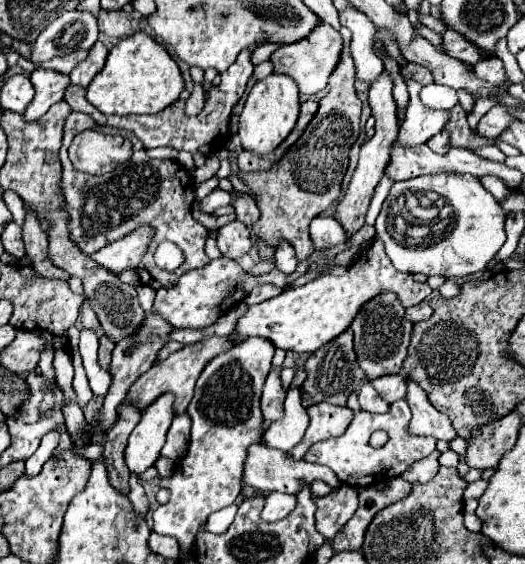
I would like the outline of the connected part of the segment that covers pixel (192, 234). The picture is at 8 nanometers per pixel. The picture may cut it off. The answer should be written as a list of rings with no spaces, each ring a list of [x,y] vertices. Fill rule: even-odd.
[[[72,113],[66,119],[62,143],[66,143],[60,147],[60,161],[62,161],[62,169],[64,169],[62,171],[62,187],[64,187],[64,197],[66,197],[66,209],[70,211],[70,237],[84,253],[90,255],[90,253],[102,249],[104,245],[112,243],[114,239],[128,235],[138,225],[146,223],[156,229],[156,235],[142,259],[142,269],[138,269],[140,281],[144,285],[148,285],[152,289],[160,289],[164,285],[166,287],[174,285],[186,271],[204,267],[210,261],[204,253],[208,229],[192,219],[194,179],[178,161],[150,159],[144,153],[144,145],[130,131],[102,127],[86,113]],[[84,129],[96,129],[96,131],[104,131],[104,133],[118,131],[120,135],[130,137],[132,139],[132,159],[126,161],[122,167],[116,167],[112,173],[106,173],[100,177],[76,171],[72,167],[66,151],[68,151],[72,137]],[[162,241],[176,243],[184,253],[184,263],[174,273],[168,273],[154,263],[154,249]]]

